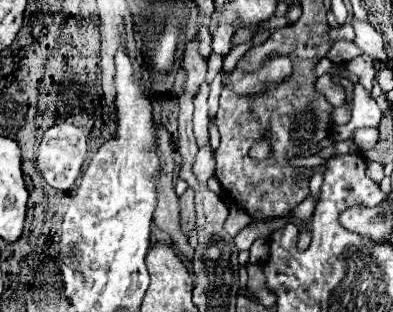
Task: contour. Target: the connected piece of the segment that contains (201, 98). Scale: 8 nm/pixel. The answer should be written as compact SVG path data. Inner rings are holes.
M204 81L194 97L194 137L196 137L196 145L204 147L208 143L208 93L210 93L210 85Z

